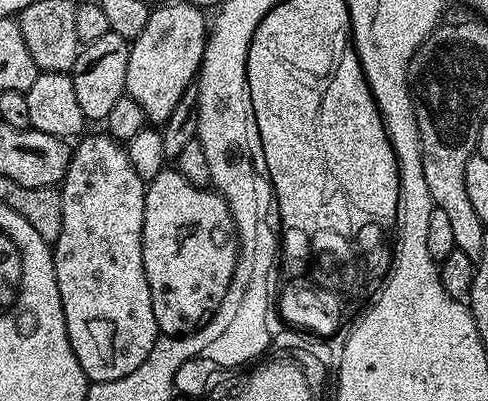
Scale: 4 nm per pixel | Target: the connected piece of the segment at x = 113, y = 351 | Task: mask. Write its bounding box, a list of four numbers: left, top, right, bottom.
[53,132,160,383]

